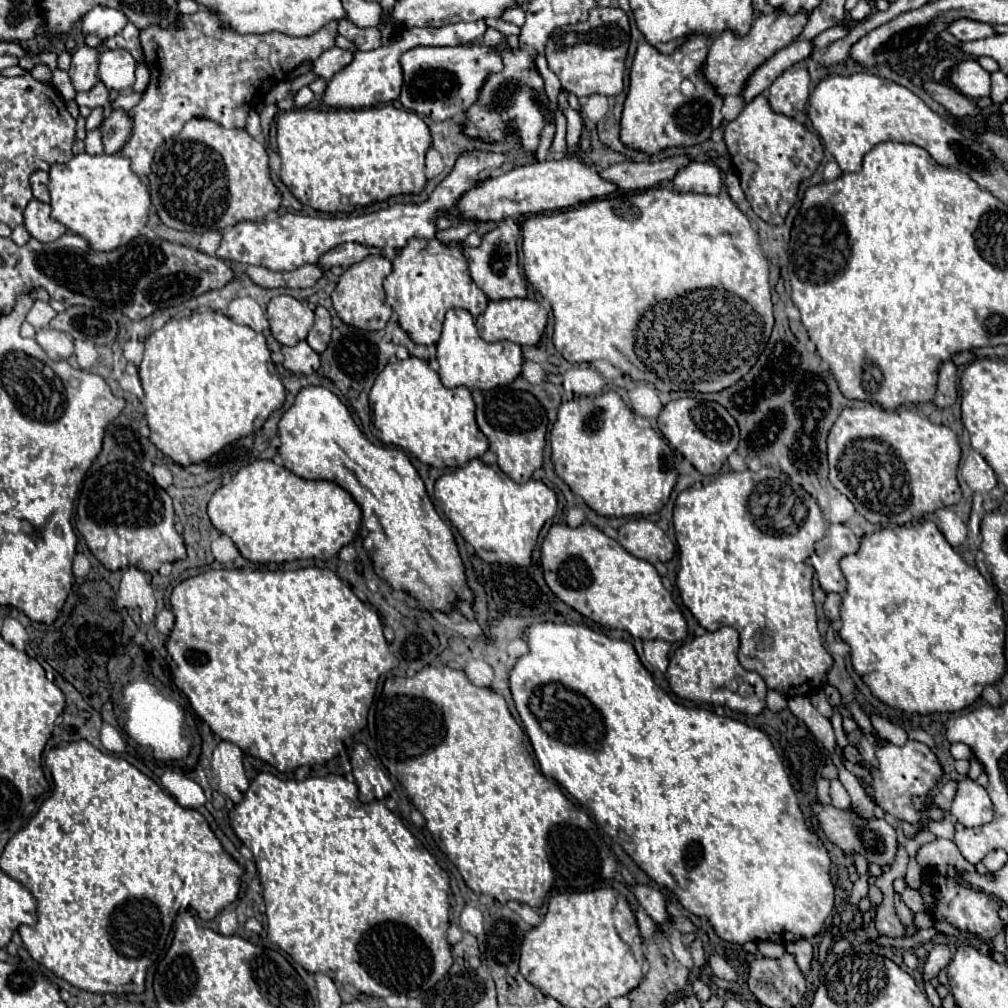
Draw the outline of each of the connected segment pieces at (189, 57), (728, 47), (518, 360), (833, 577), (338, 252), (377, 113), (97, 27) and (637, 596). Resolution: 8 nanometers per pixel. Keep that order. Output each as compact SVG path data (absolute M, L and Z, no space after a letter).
M200 9L194 15L180 15L176 23L168 27L152 25L142 29L140 43L144 51L144 61L150 69L150 85L142 95L142 101L128 111L132 119L132 135L120 153L132 161L132 171L140 179L144 179L150 171L154 151L168 137L178 135L186 121L194 117L202 117L228 129L244 129L248 113L264 99L264 95L272 89L272 85L284 81L288 73L292 73L302 63L314 61L320 57L322 51L334 47L336 25L338 21L332 21L308 37L288 37L276 31L266 35L240 35L232 31L220 31L218 19L206 9Z
M774 11L770 15L760 15L754 21L750 33L744 37L736 37L732 31L720 33L720 37L716 37L710 43L710 49L706 55L706 65L704 65L704 77L708 79L708 83L712 83L716 87L716 95L720 95L720 97L740 95L744 91L752 71L756 71L760 65L764 65L776 51L790 45L800 35L806 21L808 21L808 15L804 11L800 11L794 17Z
M450 309L446 313L442 337L436 345L436 357L438 357L438 373L444 383L444 387L468 387L468 389L496 389L510 385L522 371L522 349L520 345L512 341L498 341L498 343L486 343L480 339L478 329L474 325L474 317L466 309Z
M830 525L822 541L816 543L816 553L812 555L812 565L816 569L822 589L842 593L846 589L846 579L840 569L840 559L844 555L856 553L860 539L846 525Z
M342 243L342 245L330 249L326 255L322 255L318 265L322 265L322 269L330 269L334 265L350 267L354 263L360 263L368 255L384 255L384 249L364 247L360 243Z
M394 105L370 109L290 109L278 115L278 155L282 159L280 179L290 193L302 203L324 213L354 213L370 203L382 203L396 195L422 193L426 187L424 161L432 145L428 125L414 111L396 109Z
M98 5L82 17L82 35L84 37L96 35L100 39L108 39L108 37L114 37L116 33L120 33L126 23L128 23L126 15L120 13L118 9Z
M588 523L576 529L552 525L540 553L544 579L552 593L584 617L612 629L628 631L642 641L662 639L676 643L688 635L686 621L676 609L670 591L662 585L654 565L630 555L600 529Z

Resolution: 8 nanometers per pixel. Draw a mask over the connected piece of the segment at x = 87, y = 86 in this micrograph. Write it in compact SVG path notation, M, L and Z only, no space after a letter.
M78 47L72 53L72 65L70 65L70 79L76 91L90 91L96 83L96 65L98 65L98 51L92 47Z

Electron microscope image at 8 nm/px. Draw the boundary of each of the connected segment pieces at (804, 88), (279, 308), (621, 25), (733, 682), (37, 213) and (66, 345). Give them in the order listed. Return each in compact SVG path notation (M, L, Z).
M794 65L786 69L768 89L770 107L788 117L796 117L798 111L804 111L806 101L810 97L810 81L808 71L802 65Z
M278 295L268 303L268 321L278 343L296 345L312 329L314 311L290 295Z
M594 7L584 23L556 29L546 43L548 67L558 75L564 89L584 95L618 95L626 69L626 53L630 45L630 21L622 9Z
M720 627L718 631L704 633L702 637L694 637L680 645L672 653L666 671L670 689L682 699L720 703L746 715L758 715L766 707L766 685L758 673L748 671L738 663L738 647L738 631L732 627Z
M32 199L28 203L28 207L24 209L24 227L28 229L28 233L34 239L38 239L42 243L56 241L66 231L66 227L62 223L58 223L50 217L50 205L40 203L36 199Z
M40 329L36 333L36 341L40 343L40 347L48 353L50 359L58 361L58 359L68 359L74 353L74 343L72 339L64 333L64 331L56 331L56 329Z

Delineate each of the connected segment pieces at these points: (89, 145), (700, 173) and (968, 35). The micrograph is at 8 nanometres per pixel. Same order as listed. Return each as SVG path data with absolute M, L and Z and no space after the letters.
M96 129L96 131L90 131L88 135L86 135L86 139L84 139L84 143L86 143L86 153L88 155L100 155L104 149L102 149L102 139L100 139L100 131Z
M692 163L692 167L684 167L684 171L680 171L680 175L670 181L670 187L676 187L676 191L718 195L722 187L722 177L718 167L710 163Z
M956 19L948 25L948 31L958 41L976 41L976 39L984 39L988 35L994 35L994 29L988 23L976 23L972 19Z

